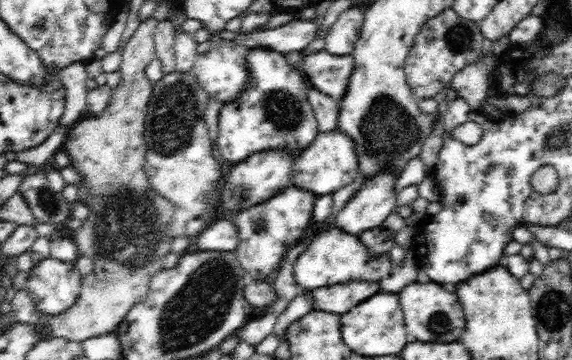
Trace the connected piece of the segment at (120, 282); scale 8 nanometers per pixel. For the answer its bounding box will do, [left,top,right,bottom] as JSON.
[33,18,174,342]

